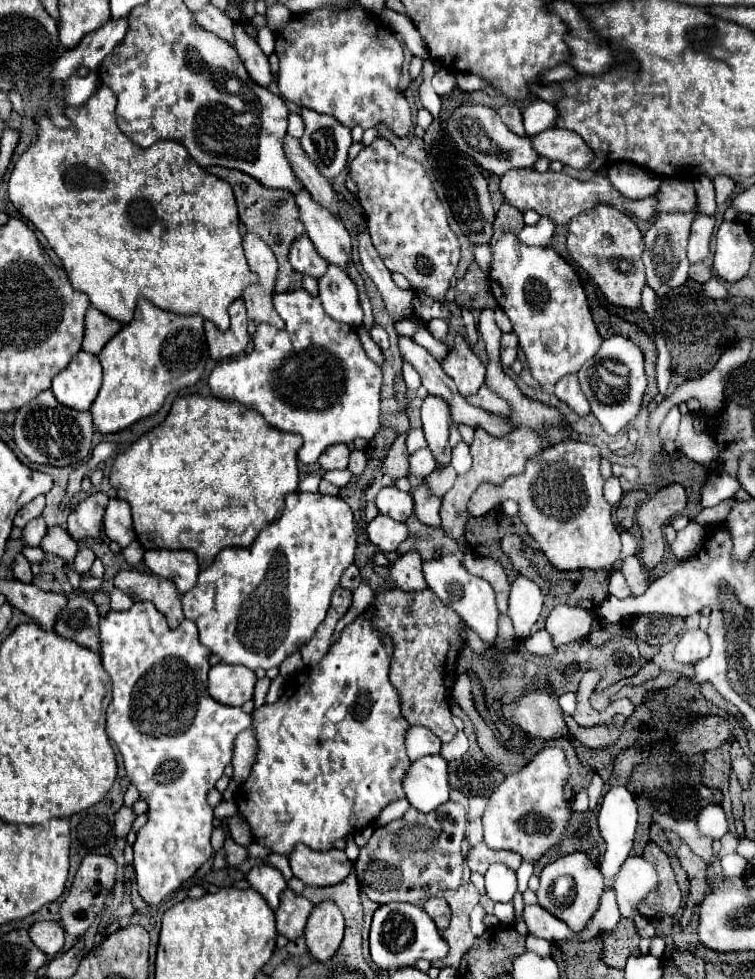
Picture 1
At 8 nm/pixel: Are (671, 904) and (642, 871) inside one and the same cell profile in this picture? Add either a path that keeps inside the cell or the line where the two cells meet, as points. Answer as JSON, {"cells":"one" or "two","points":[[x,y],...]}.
{"cells":"two","points":[[642,856],[648,862],[651,862],[655,866],[658,875],[657,888],[650,895],[647,895],[647,898],[642,902],[642,909]]}

